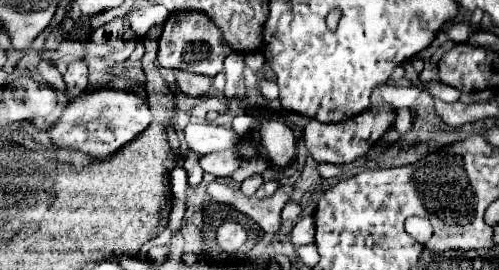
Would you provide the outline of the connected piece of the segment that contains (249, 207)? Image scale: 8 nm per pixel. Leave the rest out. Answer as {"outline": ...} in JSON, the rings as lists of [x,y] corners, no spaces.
{"outline":[[[209,183],[209,197],[213,201],[225,203],[233,207],[239,213],[245,213],[251,217],[263,231],[267,233],[277,233],[281,225],[281,209],[289,201],[293,193],[291,185],[281,185],[273,197],[267,199],[257,199],[257,197],[245,197],[241,191],[225,185],[225,183]]]}

